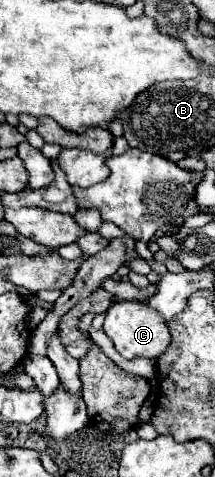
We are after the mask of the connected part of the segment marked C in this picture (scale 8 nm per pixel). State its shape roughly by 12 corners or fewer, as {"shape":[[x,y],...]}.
{"shape":[[142,302],[108,308],[104,332],[126,360],[158,358],[168,326]]}

